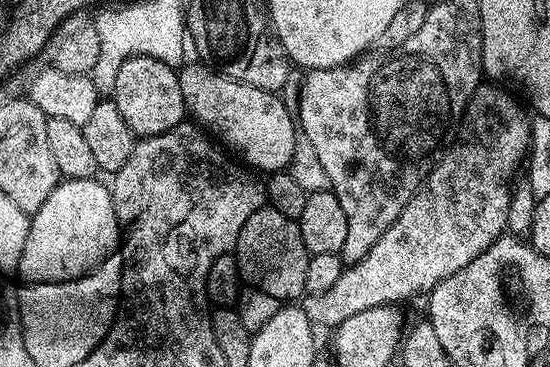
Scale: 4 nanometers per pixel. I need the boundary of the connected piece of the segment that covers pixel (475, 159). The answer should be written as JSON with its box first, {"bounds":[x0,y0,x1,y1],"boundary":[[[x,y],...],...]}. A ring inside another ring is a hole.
{"bounds":[305,81,532,329],"boundary":[[[492,81],[481,82],[469,97],[468,108],[458,124],[460,136],[457,137],[456,144],[454,139],[451,146],[441,154],[432,172],[416,190],[416,196],[402,209],[398,221],[394,221],[394,225],[390,225],[390,229],[382,233],[378,245],[374,245],[374,249],[361,263],[349,266],[342,277],[338,277],[335,285],[326,289],[326,293],[314,293],[305,300],[307,317],[317,328],[336,329],[341,323],[354,317],[354,313],[362,313],[366,309],[381,307],[387,303],[400,305],[403,304],[403,299],[408,299],[411,295],[431,292],[444,279],[464,271],[466,265],[470,265],[470,261],[478,257],[478,253],[490,249],[492,242],[508,231],[508,214],[514,194],[512,178],[515,177],[520,162],[529,158],[532,125],[525,104],[520,104],[506,88],[496,86],[500,85]]]}

